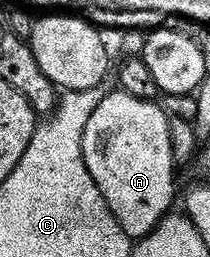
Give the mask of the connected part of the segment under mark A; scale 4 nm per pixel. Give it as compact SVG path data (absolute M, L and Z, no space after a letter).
M121 91L107 92L84 127L82 150L88 175L100 187L104 203L129 237L148 235L158 220L171 212L174 148L170 142L170 117L158 101L136 99L136 95Z

